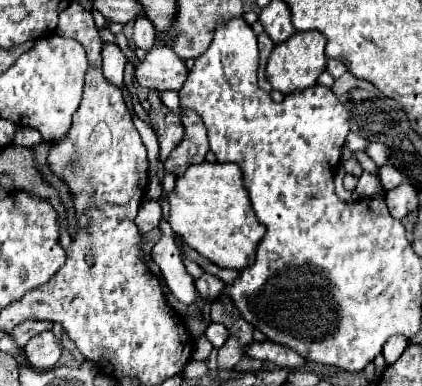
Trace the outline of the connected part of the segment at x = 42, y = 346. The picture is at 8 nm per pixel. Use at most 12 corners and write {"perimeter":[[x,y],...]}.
{"perimeter":[[52,331],[34,335],[26,347],[36,369],[56,367],[62,349]]}

